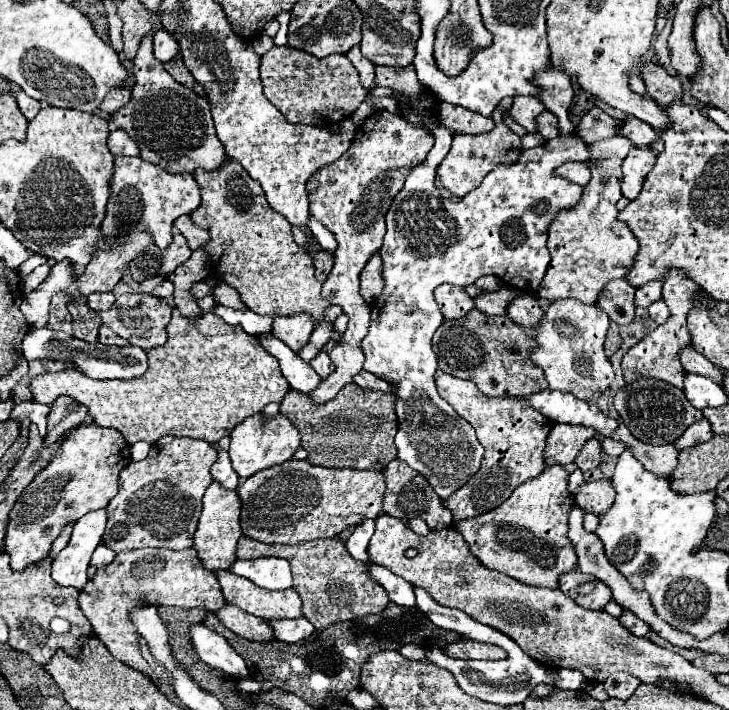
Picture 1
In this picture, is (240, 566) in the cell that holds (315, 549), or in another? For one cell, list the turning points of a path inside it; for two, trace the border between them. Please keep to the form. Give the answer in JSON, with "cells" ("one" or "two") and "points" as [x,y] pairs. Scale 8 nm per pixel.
{"cells":"two","points":[[237,559],[257,560],[267,557],[286,559],[290,562],[292,568],[293,587]]}

